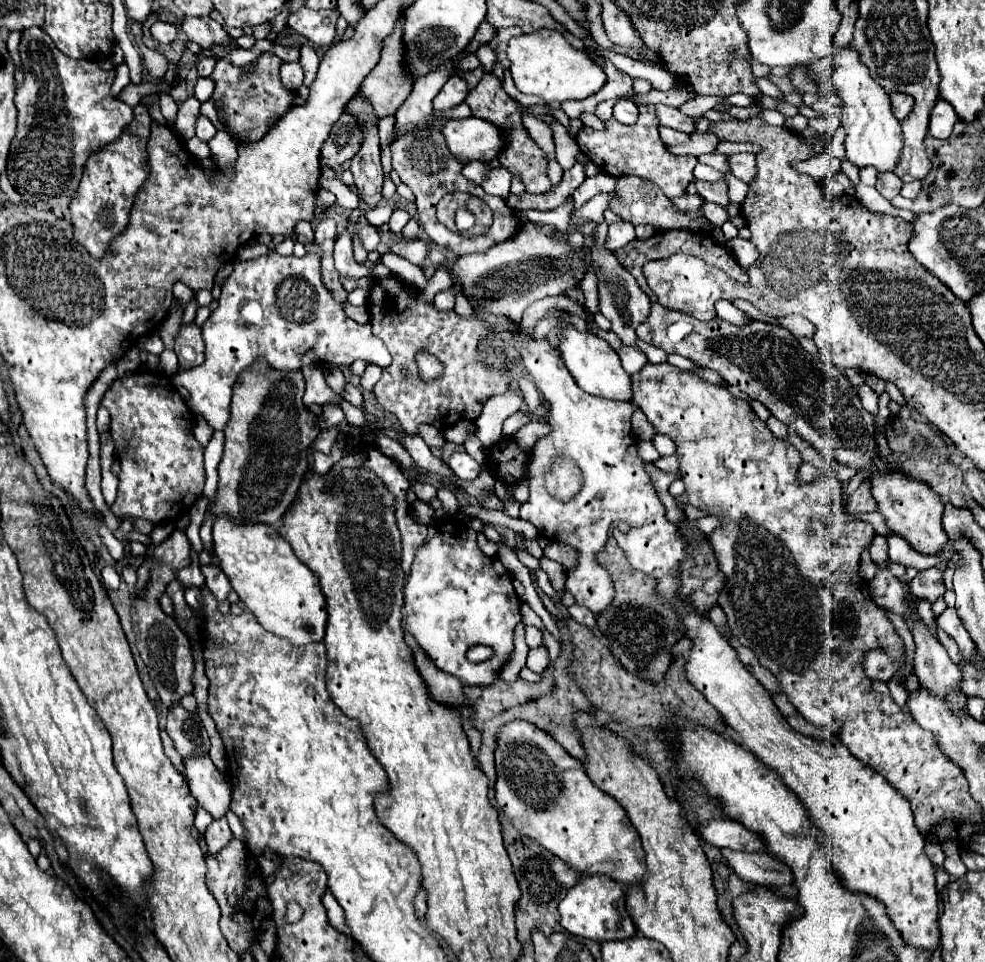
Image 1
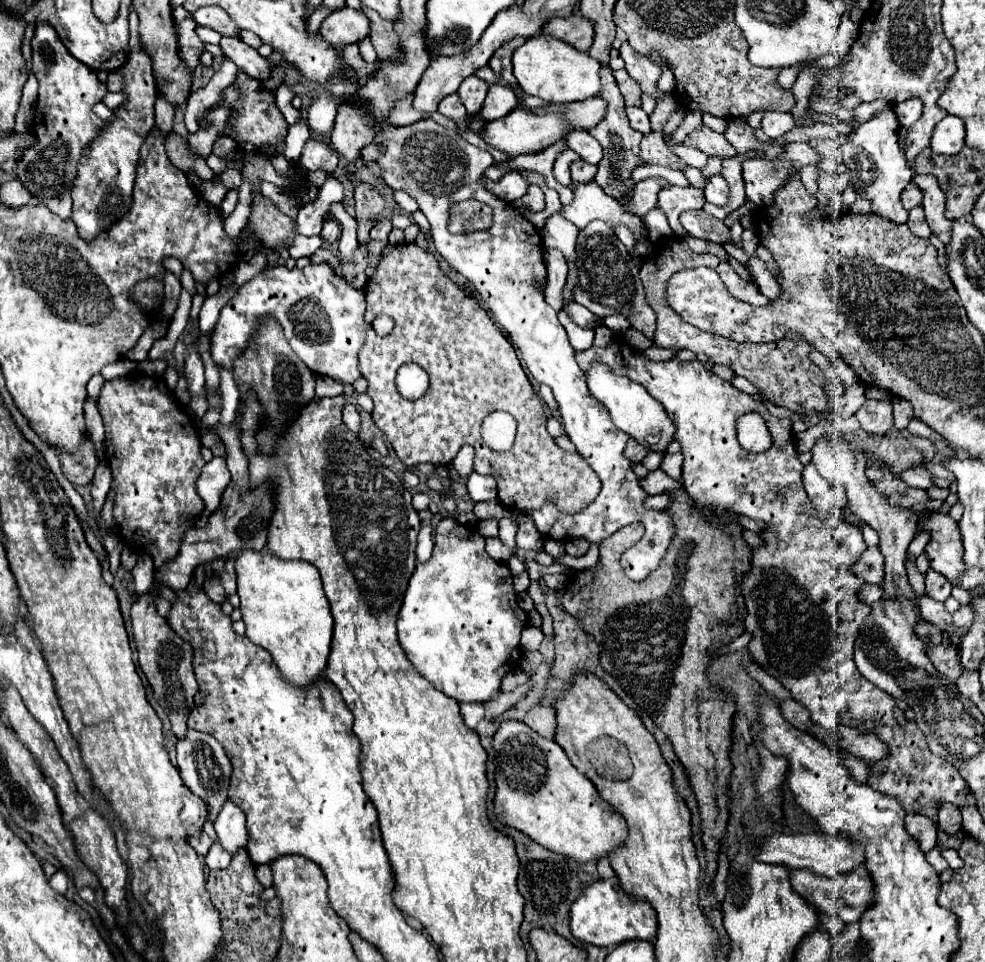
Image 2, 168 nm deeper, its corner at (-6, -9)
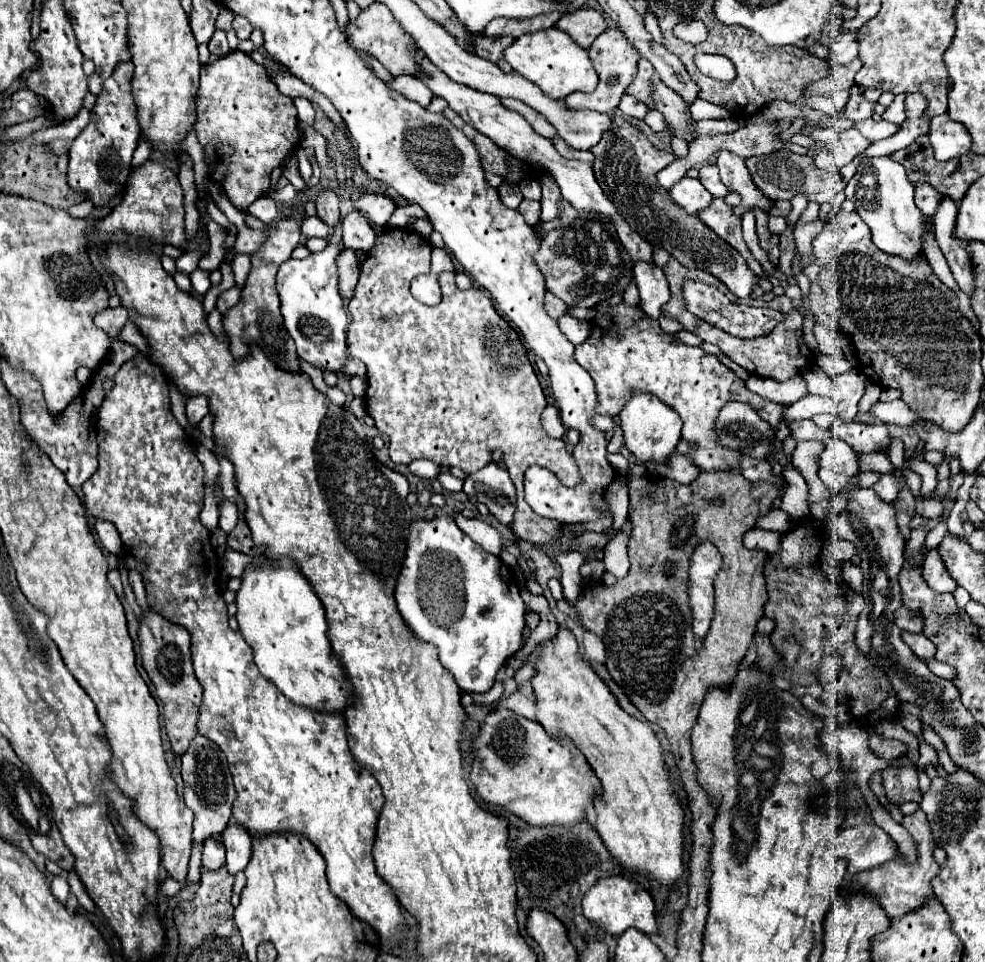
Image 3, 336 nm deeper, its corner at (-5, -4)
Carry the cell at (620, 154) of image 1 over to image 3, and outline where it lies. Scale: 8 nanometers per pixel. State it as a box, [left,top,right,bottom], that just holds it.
[669,177,713,213]

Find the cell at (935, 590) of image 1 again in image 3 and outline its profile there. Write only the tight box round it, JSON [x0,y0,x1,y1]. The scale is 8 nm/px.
[921,549,957,593]

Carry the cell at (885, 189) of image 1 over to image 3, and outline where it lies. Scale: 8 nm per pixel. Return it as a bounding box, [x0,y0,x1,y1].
[915,183,943,217]

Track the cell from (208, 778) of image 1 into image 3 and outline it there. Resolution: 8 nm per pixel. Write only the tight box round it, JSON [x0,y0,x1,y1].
[223,823,251,875]

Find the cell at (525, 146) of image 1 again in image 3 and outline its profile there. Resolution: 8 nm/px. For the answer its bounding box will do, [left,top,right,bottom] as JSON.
[519,199,541,227]

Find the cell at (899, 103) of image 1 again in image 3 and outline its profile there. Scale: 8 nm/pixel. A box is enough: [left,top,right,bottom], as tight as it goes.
[905,93,927,117]

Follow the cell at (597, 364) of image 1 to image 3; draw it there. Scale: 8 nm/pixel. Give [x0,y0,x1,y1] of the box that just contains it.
[619,393,683,465]

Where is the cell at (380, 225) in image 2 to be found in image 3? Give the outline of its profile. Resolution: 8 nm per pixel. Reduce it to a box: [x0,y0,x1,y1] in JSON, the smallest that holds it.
[353,195,395,227]

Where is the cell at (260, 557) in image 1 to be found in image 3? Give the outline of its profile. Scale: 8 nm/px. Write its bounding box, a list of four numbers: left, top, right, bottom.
[237,559,357,713]

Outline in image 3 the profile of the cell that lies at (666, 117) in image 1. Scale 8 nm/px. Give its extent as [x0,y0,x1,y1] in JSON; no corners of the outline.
[717,151,773,213]

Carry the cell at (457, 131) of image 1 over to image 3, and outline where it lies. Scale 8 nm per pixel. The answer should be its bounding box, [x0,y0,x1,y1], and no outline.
[565,29,639,113]

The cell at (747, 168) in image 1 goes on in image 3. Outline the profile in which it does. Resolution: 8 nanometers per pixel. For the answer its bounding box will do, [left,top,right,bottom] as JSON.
[747,149,839,203]

